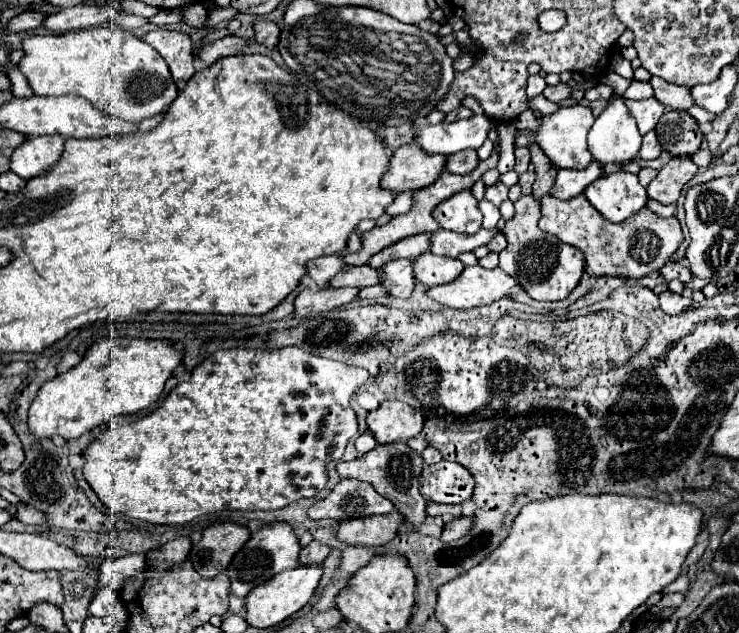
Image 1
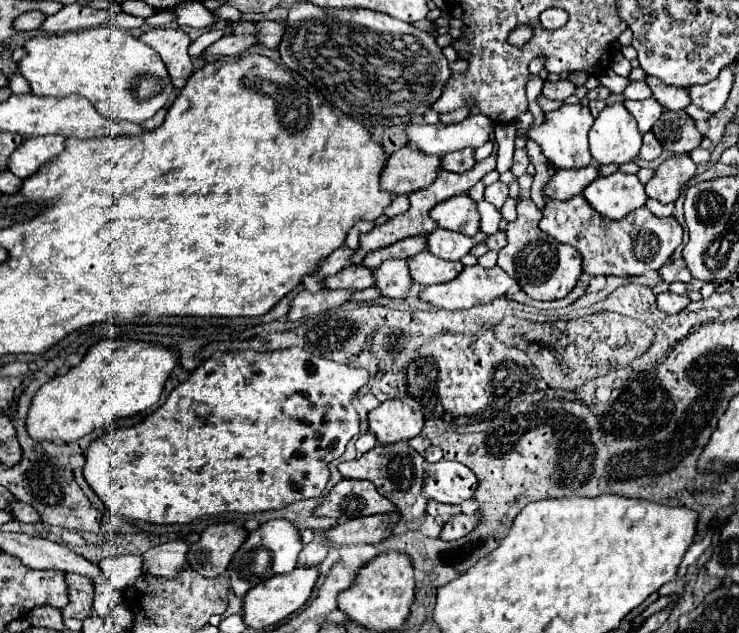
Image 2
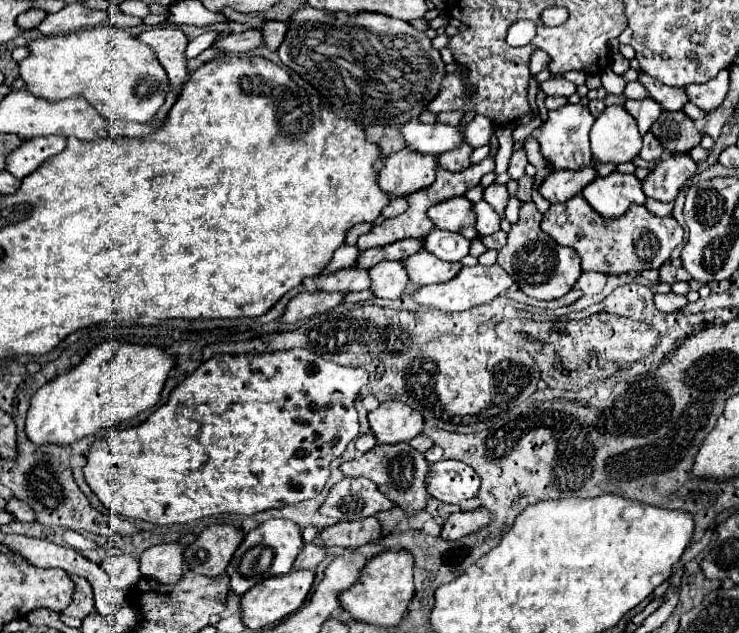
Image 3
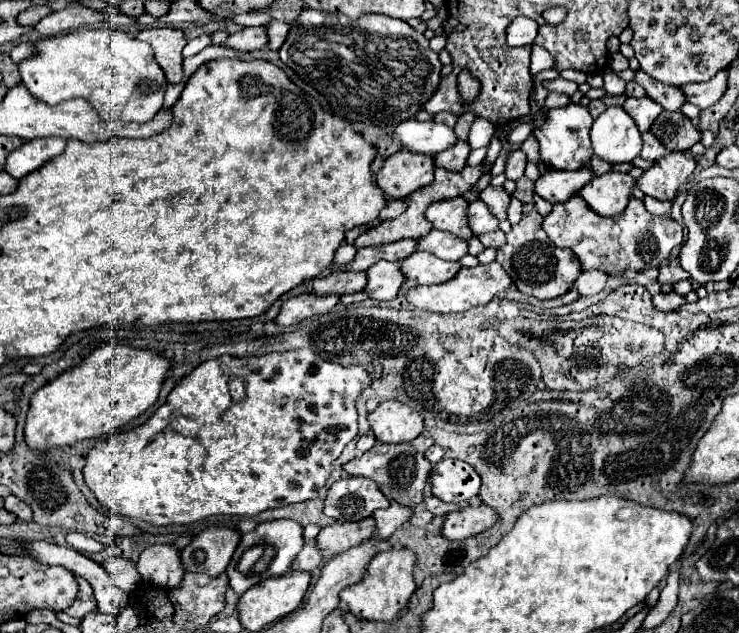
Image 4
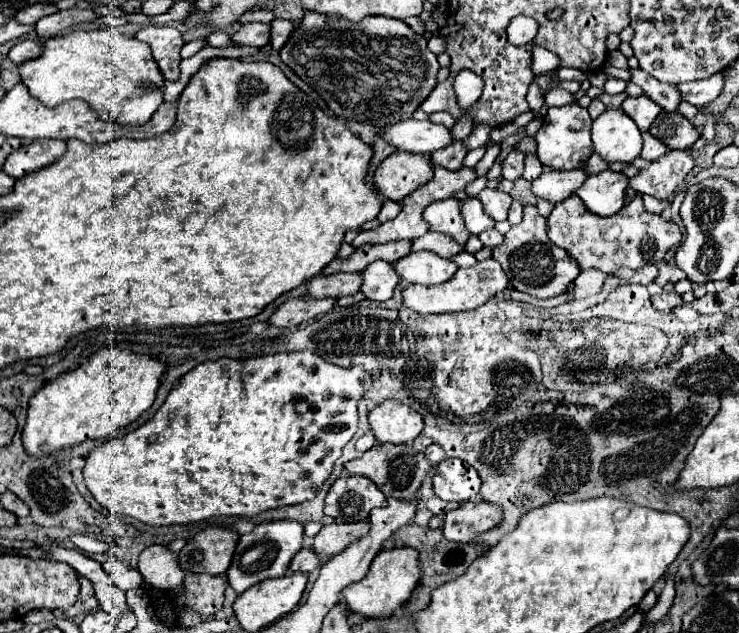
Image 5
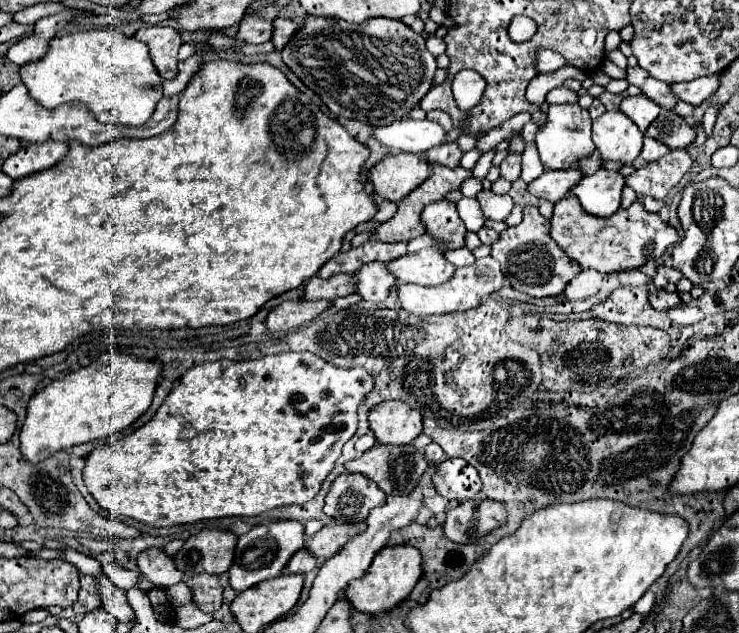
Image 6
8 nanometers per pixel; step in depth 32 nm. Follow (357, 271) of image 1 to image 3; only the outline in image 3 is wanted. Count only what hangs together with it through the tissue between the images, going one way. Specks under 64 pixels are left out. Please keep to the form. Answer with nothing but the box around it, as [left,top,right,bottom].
[316,268,370,292]

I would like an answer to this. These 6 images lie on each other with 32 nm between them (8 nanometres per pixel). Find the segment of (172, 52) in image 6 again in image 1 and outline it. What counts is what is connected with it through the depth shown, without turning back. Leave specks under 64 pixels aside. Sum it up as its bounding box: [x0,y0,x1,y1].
[142,30,194,90]

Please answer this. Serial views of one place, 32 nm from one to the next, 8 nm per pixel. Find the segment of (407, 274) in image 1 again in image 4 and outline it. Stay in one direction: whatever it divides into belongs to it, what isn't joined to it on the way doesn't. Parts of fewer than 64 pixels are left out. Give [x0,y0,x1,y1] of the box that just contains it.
[364,260,404,300]

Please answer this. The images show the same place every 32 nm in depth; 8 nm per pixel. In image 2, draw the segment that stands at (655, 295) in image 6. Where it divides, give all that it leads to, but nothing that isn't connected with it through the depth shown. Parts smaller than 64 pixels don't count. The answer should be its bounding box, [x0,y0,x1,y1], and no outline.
[656,292,690,314]

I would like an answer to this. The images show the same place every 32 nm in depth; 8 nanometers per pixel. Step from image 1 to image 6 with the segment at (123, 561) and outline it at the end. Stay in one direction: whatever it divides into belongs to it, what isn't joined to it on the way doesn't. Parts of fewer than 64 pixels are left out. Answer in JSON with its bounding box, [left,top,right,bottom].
[102,562,138,590]

